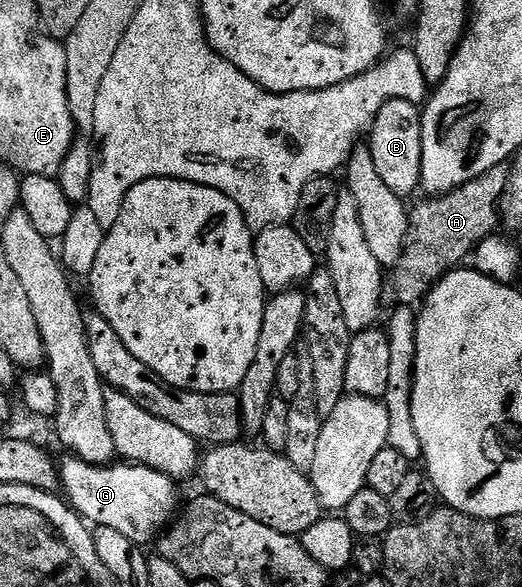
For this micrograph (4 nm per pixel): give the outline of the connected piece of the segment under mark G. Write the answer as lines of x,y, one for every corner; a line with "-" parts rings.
68,459
64,475
62,471
62,489
63,485
73,507
92,527
118,531
118,535
136,547
147,541
155,542
172,525
178,513
177,482
144,465
113,463
95,467
78,459

